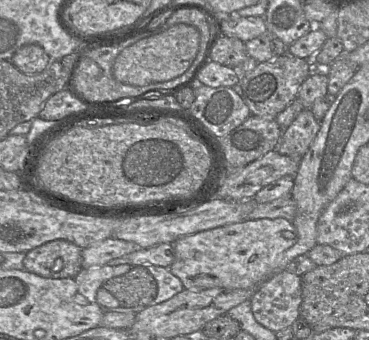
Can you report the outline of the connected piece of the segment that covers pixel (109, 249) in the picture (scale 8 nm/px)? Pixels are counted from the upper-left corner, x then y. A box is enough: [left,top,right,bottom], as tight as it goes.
[82,238,140,268]

